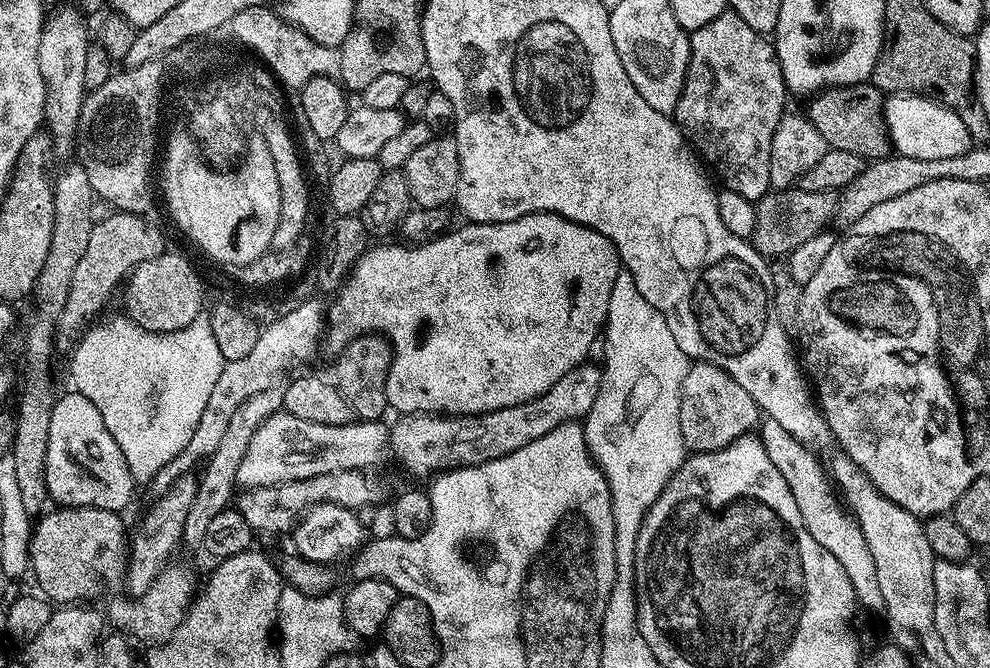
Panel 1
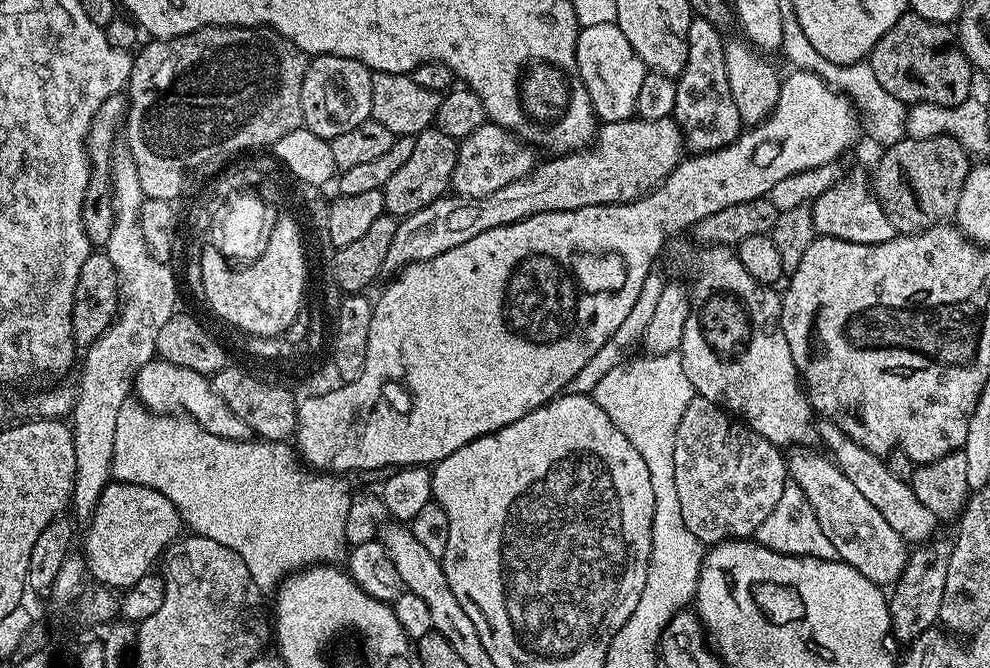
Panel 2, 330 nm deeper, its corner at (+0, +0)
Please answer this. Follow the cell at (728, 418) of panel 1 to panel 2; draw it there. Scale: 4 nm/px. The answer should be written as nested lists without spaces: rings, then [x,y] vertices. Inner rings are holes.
[[[695,395],[686,406],[682,422],[678,422],[678,434],[674,438],[674,487],[678,490],[682,518],[690,534],[705,546],[720,544],[723,540],[755,537],[758,526],[762,526],[770,510],[778,506],[782,490],[790,482],[786,456],[780,452],[783,451],[777,445],[733,418],[720,405],[710,402],[705,396]]]

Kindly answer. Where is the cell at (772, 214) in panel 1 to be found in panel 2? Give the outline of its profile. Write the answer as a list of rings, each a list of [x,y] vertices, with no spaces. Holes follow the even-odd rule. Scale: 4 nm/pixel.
[[[954,137],[905,138],[880,153],[876,173],[871,173],[870,180],[897,233],[924,232],[955,217],[958,197],[966,186],[970,153]]]

